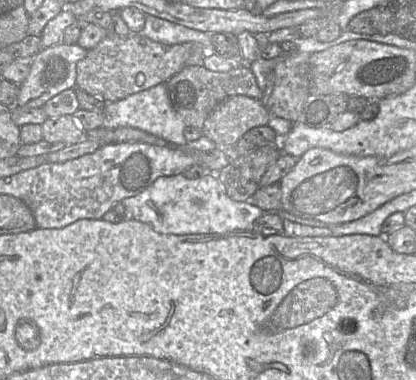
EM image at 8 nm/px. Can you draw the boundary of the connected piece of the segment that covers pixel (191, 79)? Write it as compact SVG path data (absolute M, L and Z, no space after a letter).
M186 64L166 81L166 87L174 109L186 126L200 130L207 116L227 97L245 95L256 100L262 98L262 91L247 64L227 72L210 71L202 65Z

